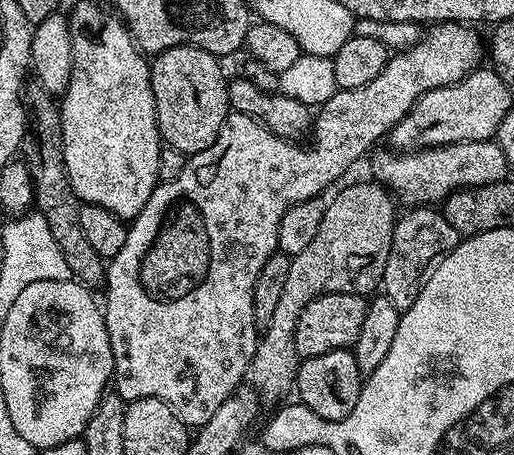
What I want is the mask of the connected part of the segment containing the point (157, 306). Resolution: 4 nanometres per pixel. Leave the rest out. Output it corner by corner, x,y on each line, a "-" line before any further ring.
433,23
421,34
415,44
407,50
397,50
389,58
382,73
378,73
378,77
374,77
374,81
370,81
370,85
362,85
362,89
346,89
345,91
338,89
334,93
334,97
330,97
330,101
323,103
315,112
314,126
310,132
312,151
308,147
303,147
305,145
303,142
283,139
270,133
270,129
266,129
254,117
232,111
222,121
222,129
218,129
218,137
214,137
214,145
210,145
197,155
191,156
182,169
181,175
174,180
157,182
154,193
150,193
150,201
146,201
143,209
138,212
135,219
131,220
126,245
122,245
120,252
110,260
106,267
108,304
105,302
102,310
104,324
110,337
110,349
114,357
115,394
120,395
126,401
145,399
146,397
166,401
166,405
170,405
170,409
174,409
174,413
189,429
199,429
202,425
206,425
206,421
210,421
210,417
214,417
214,413
221,407
222,401
231,397
237,387
245,382
248,366
254,357
254,349
258,342
256,310
254,309
254,281
258,281
258,273
262,273
262,265
266,265
266,261
271,255
277,254
278,225
282,221
282,213
286,213
286,209
290,209
290,205
294,205
298,201
323,196
325,194
323,191
331,183
337,182
336,184
339,184
341,182
339,179
364,154
367,156
377,146
375,143
383,135
385,138
392,131
394,125
398,125
398,121
402,121
402,117
406,117
406,113
416,104
418,97
430,93
430,89
438,89
442,85
457,83
471,71
477,70
481,66
482,60
480,60
480,35
476,31
479,30
467,23

